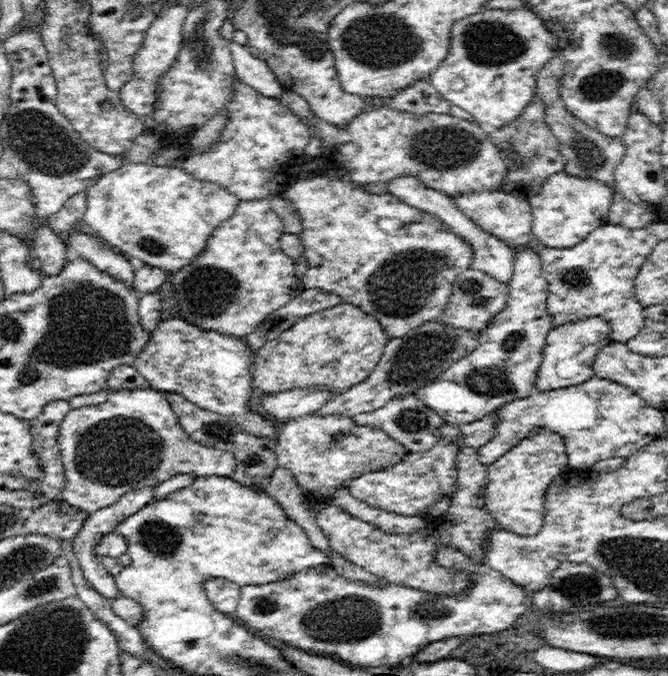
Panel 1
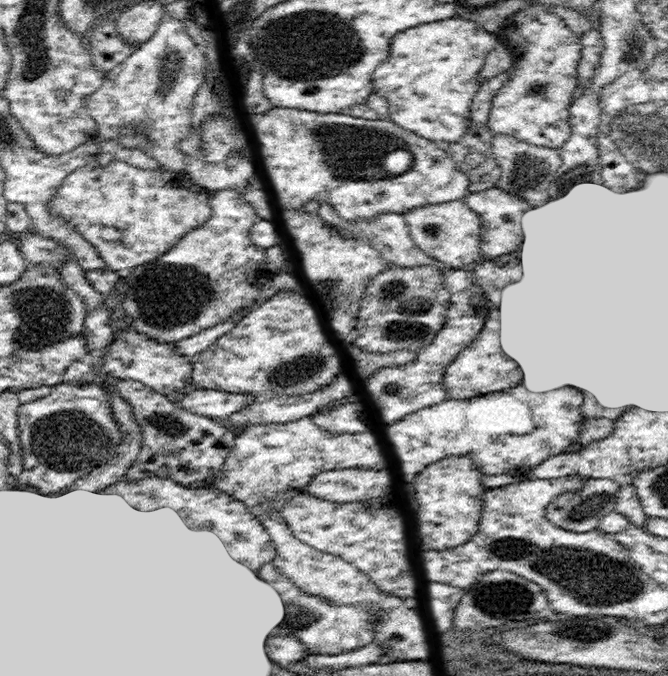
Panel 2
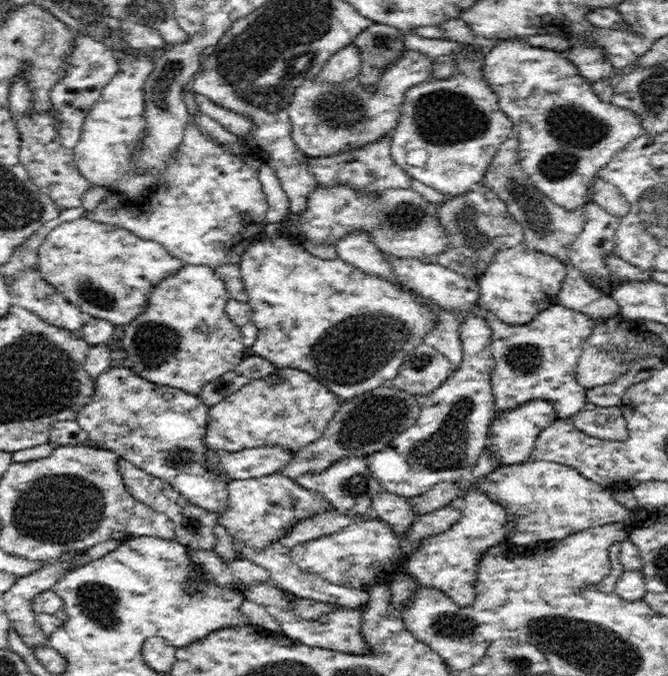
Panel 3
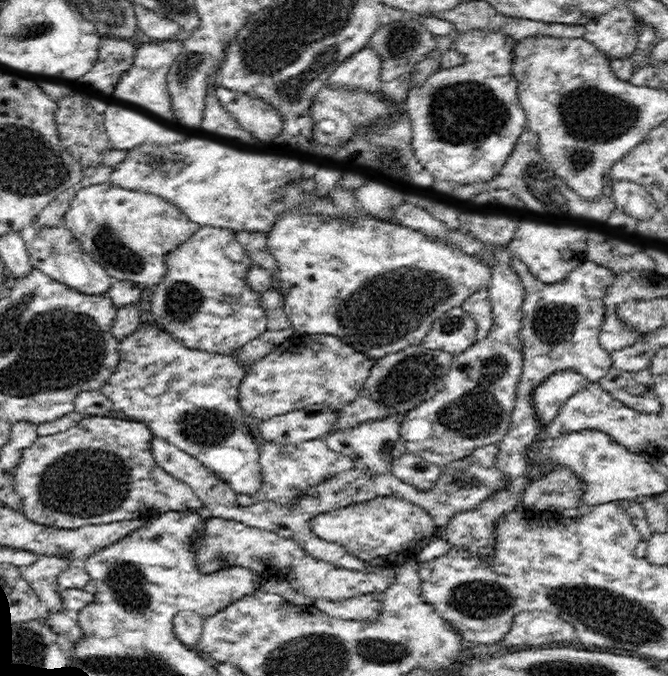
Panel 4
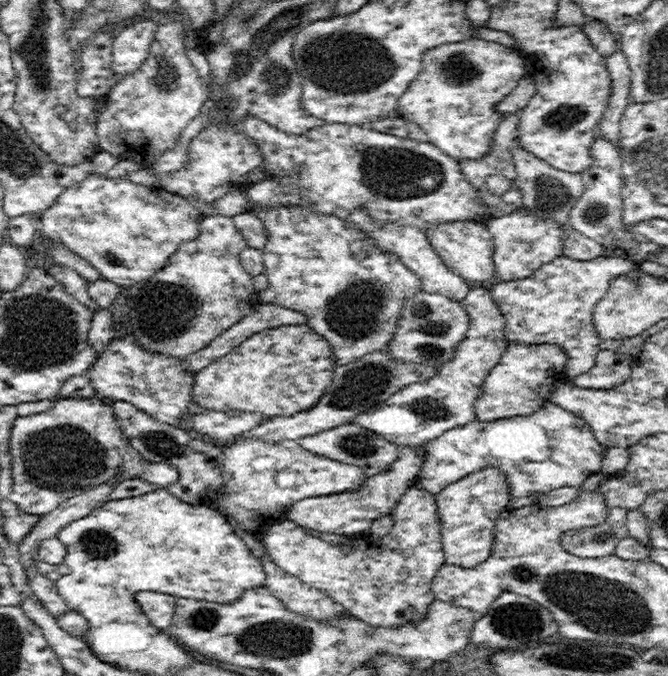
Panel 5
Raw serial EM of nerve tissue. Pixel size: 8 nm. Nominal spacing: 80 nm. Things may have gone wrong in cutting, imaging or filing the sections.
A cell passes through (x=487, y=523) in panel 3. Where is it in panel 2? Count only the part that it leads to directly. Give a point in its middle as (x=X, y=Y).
(x=450, y=490)

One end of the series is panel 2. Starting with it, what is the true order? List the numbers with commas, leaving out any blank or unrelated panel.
2, 5, 1, 3, 4

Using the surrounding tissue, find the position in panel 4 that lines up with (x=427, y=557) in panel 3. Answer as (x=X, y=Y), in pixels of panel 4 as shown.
(x=454, y=527)

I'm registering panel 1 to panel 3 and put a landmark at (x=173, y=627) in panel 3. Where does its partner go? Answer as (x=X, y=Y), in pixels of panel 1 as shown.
(x=239, y=566)

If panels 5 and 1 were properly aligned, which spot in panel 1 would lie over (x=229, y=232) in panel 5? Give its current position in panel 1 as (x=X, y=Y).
(x=270, y=215)

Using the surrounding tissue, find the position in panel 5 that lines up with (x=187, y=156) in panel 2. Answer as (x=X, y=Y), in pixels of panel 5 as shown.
(x=183, y=178)

